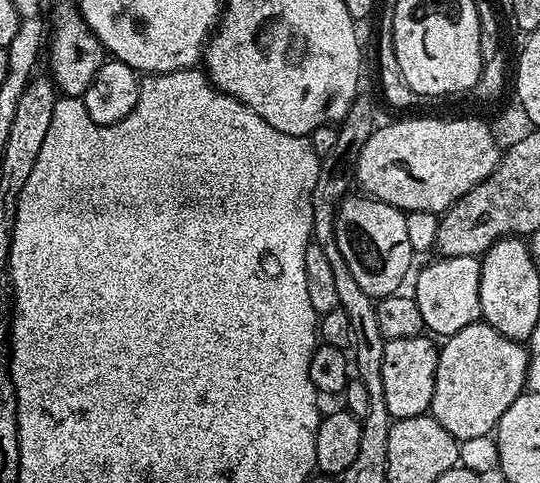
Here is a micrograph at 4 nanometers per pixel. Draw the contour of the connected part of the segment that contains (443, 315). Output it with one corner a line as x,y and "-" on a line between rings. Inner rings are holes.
472,256
443,257
438,261
442,262
430,262
426,270
419,272
416,297
423,327
431,335
449,336
460,332
460,328
482,317
480,308
480,268
482,264

